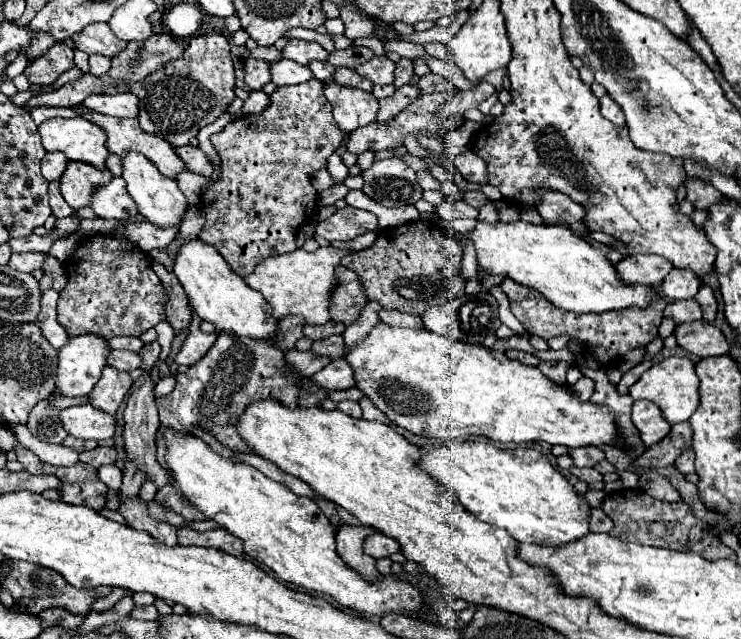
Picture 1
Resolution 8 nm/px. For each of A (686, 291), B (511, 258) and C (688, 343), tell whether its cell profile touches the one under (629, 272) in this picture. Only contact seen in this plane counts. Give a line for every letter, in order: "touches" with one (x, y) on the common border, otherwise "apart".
A: touches (663, 278)
B: touches (630, 283)
C: apart

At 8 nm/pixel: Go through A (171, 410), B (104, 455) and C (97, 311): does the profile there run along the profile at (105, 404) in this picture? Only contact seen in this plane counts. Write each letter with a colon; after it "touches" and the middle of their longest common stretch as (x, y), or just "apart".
A: apart
B: apart
C: apart

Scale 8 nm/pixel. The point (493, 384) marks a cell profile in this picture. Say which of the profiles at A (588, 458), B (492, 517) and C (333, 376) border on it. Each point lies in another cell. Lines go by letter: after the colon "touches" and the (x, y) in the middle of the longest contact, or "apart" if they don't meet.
A: touches (585, 445)
B: touches (453, 440)
C: touches (351, 369)

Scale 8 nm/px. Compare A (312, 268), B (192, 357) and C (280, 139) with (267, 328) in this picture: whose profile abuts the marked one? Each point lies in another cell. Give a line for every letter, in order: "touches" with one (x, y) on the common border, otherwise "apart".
A: touches (263, 297)
B: touches (197, 314)
C: touches (222, 256)

